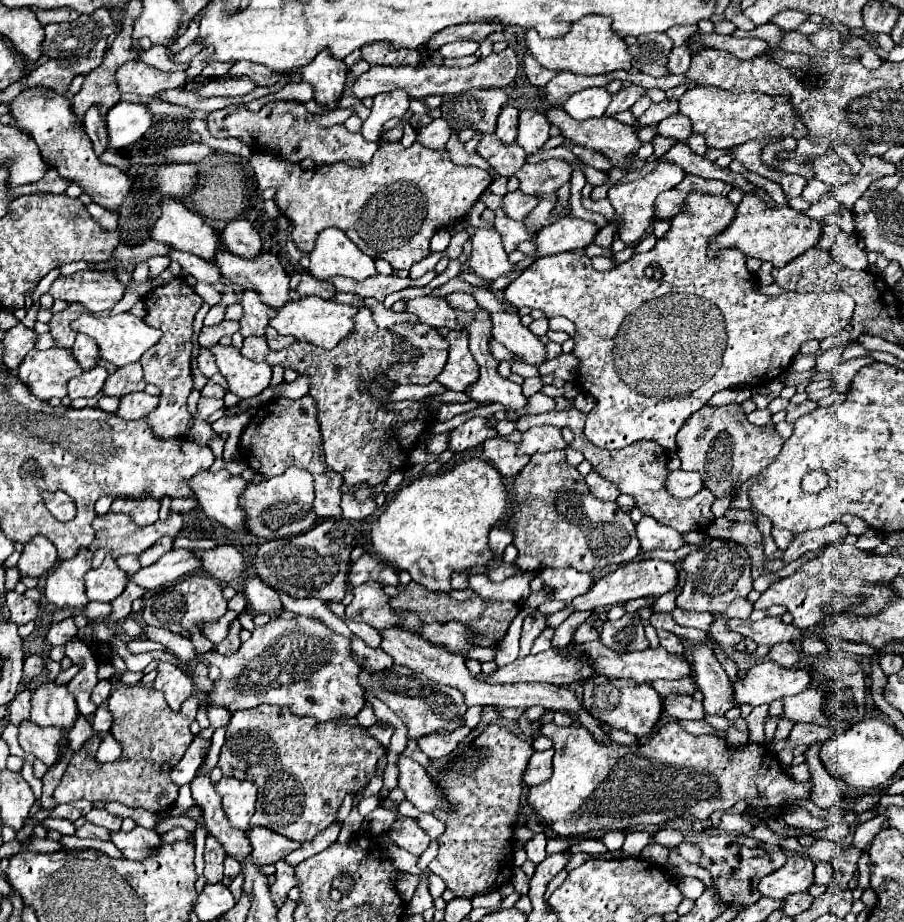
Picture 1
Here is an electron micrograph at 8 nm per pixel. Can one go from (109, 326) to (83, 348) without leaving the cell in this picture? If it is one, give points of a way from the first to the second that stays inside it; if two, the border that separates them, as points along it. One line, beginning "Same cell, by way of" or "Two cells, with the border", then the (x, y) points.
Two cells, with the border (78, 333), (86, 334), (87, 336), (93, 338), (93, 340), (97, 341), (97, 344), (100, 348), (101, 359)

